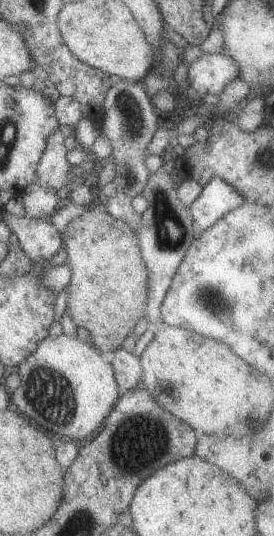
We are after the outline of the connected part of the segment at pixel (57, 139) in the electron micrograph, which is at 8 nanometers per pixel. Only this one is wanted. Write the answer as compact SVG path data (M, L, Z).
M56 129L46 140L45 150L37 165L37 180L39 185L47 184L51 190L65 186L71 180L71 165L65 159L65 136Z

